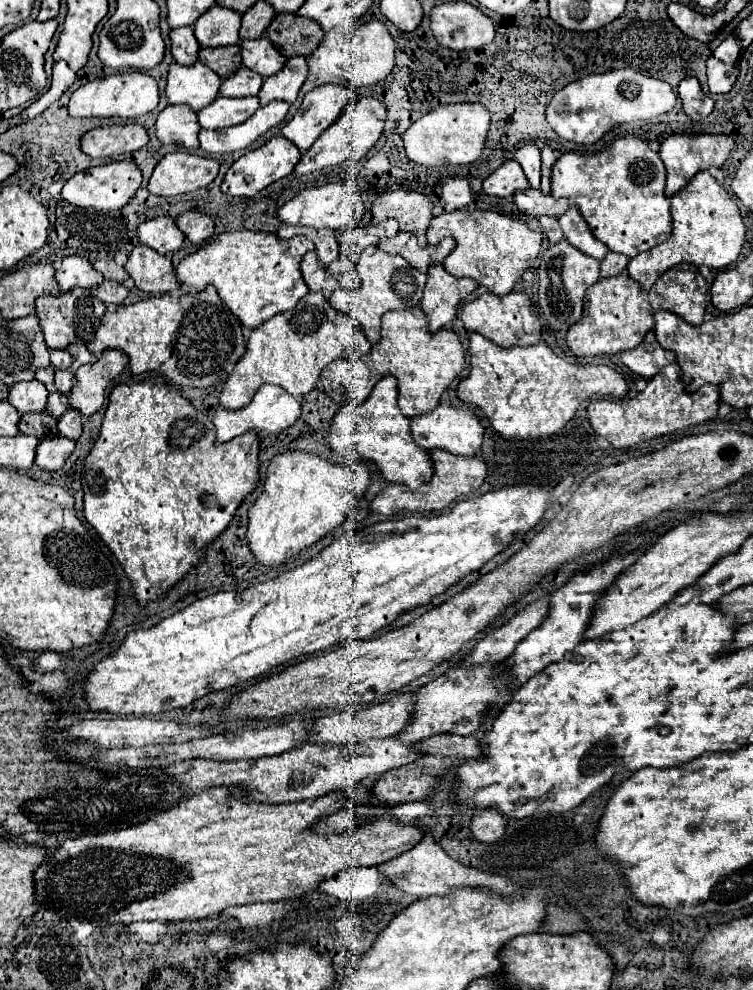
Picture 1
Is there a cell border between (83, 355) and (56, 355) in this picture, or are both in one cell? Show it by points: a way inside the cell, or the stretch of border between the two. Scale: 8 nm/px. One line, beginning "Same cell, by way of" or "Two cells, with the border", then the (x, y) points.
Two cells, with the border (67, 349), (67, 352), (70, 352), (71, 356), (73, 356), (74, 358), (73, 368)

